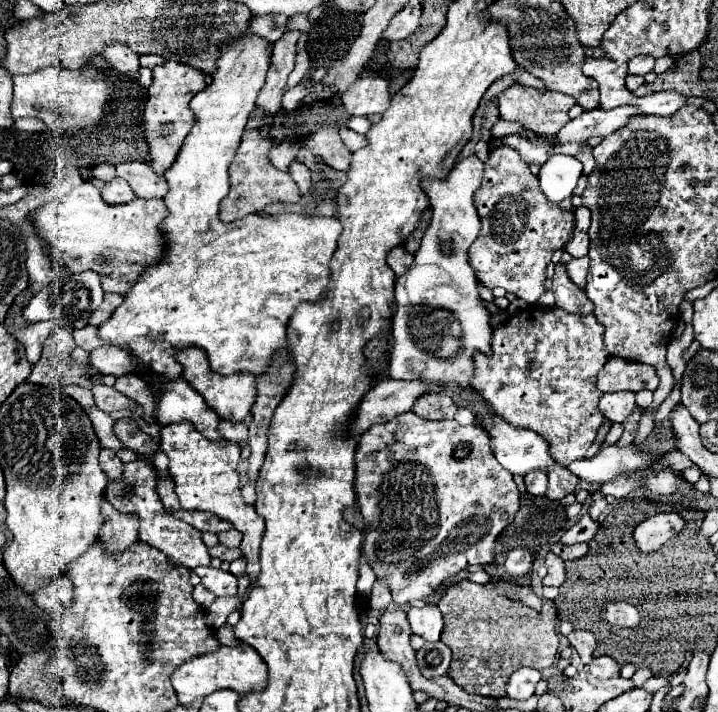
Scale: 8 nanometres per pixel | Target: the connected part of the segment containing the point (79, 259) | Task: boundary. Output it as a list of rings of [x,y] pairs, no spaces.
[[[84,182],[62,200],[52,200],[34,212],[38,236],[52,248],[50,254],[54,260],[68,266],[70,272],[96,270],[102,278],[104,292],[118,292],[118,294],[126,294],[134,286],[138,276],[146,270],[146,264],[156,264],[162,258],[164,240],[160,232],[160,222],[166,216],[168,216],[168,210],[164,206],[164,200],[136,198],[122,206],[110,206],[102,200],[100,192],[90,182]]]

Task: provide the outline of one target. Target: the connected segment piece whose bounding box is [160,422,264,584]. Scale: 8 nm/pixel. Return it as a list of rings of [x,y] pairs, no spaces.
[[[178,422],[162,426],[160,430],[160,448],[170,460],[170,476],[174,476],[174,486],[178,500],[184,510],[206,510],[216,516],[232,520],[234,528],[240,532],[248,532],[248,538],[242,538],[240,550],[246,558],[246,572],[250,578],[250,584],[258,578],[260,564],[260,540],[264,536],[264,520],[256,514],[253,505],[248,505],[241,497],[240,478],[236,472],[236,466],[241,460],[239,445],[227,440],[212,441],[204,438],[194,424],[190,422]]]

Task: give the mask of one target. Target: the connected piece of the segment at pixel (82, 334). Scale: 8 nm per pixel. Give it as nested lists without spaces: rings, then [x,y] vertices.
[[[90,324],[82,330],[74,330],[74,342],[78,346],[82,346],[84,350],[88,350],[88,352],[90,352],[90,348],[96,348],[96,346],[102,344],[102,340],[98,336],[98,328],[94,328]]]

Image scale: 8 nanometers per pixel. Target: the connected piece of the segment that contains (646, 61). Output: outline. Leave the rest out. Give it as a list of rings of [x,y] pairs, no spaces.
[[[636,56],[636,58],[632,58],[632,60],[628,62],[628,72],[630,72],[630,74],[640,74],[640,76],[644,76],[644,74],[652,72],[654,62],[656,62],[656,58]]]

